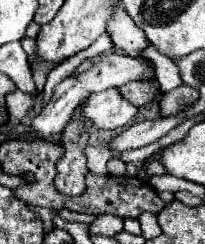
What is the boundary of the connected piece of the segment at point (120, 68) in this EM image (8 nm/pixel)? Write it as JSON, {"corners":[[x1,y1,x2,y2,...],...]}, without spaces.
{"corners":[[98,54,98,62,82,72,82,74,74,74,74,76,68,76,66,80,62,80,56,88,54,88,54,94,50,98,50,102,44,106,44,110,34,118,32,122,32,132,38,134,38,136,52,136,52,134,60,134,68,120,72,118,76,106,80,106,90,94,96,94,96,92,102,92,106,88,114,88,114,86,122,86,126,82,134,82,134,80,140,80,140,70,144,70,144,66,150,66,148,62,132,62,132,58,124,58,124,56,116,56,116,54,110,54,110,56,104,56,104,54]]}

